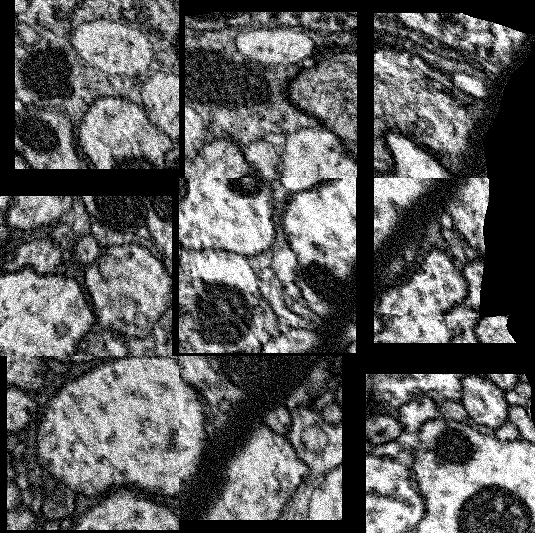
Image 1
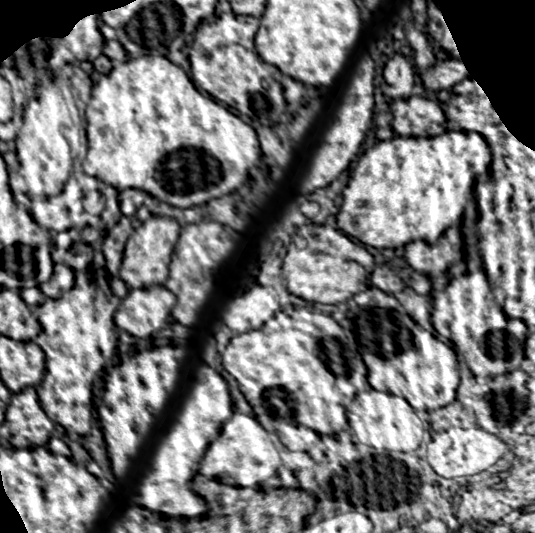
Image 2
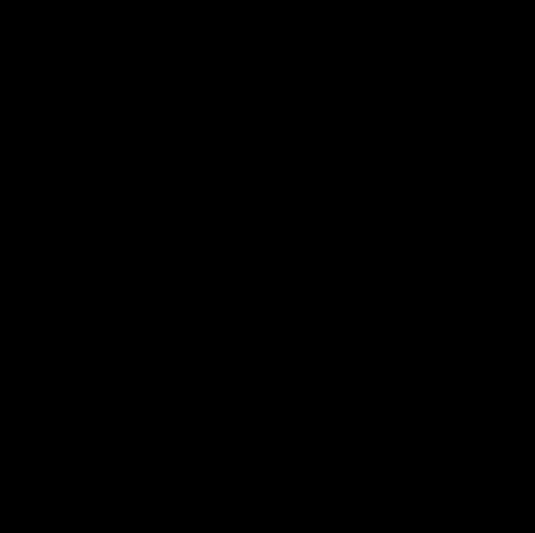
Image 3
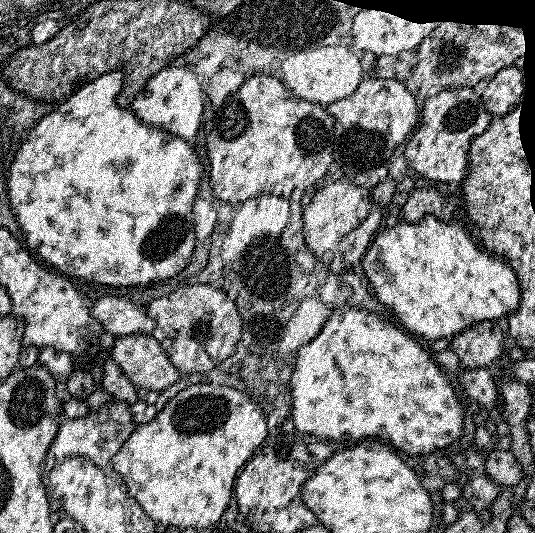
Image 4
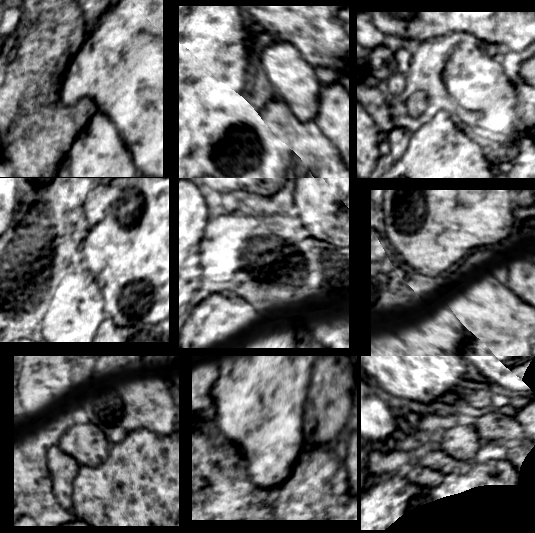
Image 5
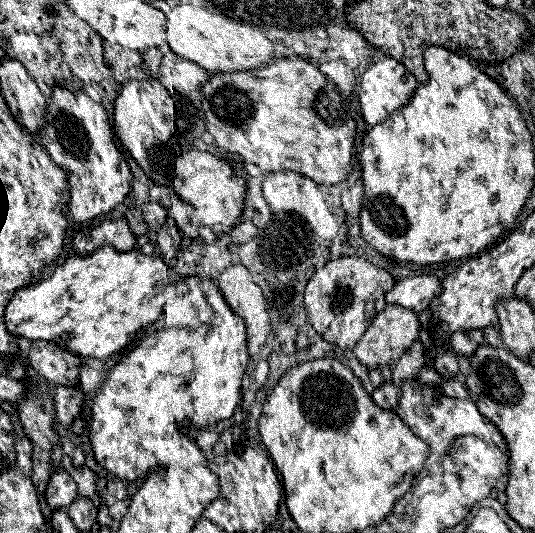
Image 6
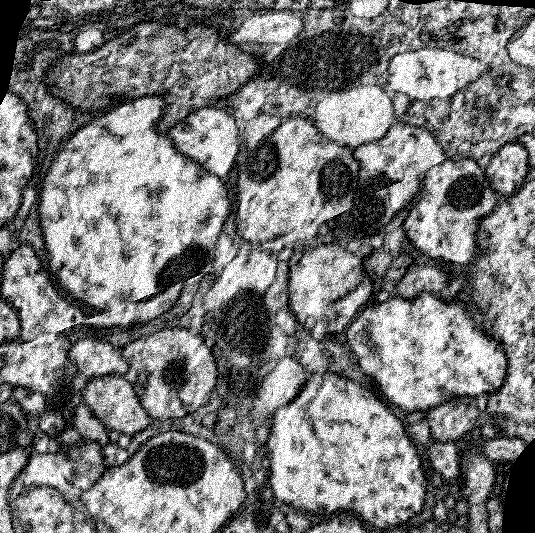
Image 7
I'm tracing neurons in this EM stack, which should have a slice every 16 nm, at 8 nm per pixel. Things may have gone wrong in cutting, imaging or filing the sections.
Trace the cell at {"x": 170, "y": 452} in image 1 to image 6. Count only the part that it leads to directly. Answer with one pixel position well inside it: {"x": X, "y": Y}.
{"x": 180, "y": 354}

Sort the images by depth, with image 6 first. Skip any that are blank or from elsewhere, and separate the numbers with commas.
6, 7, 4, 2, 5, 1

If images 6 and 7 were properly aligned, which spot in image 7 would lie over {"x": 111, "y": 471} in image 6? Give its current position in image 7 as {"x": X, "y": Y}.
{"x": 403, "y": 520}

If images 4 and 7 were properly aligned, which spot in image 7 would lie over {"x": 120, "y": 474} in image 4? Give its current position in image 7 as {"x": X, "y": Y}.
{"x": 91, "y": 512}

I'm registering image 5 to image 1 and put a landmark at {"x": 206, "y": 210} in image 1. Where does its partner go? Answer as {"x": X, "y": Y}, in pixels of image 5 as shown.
{"x": 162, "y": 253}

